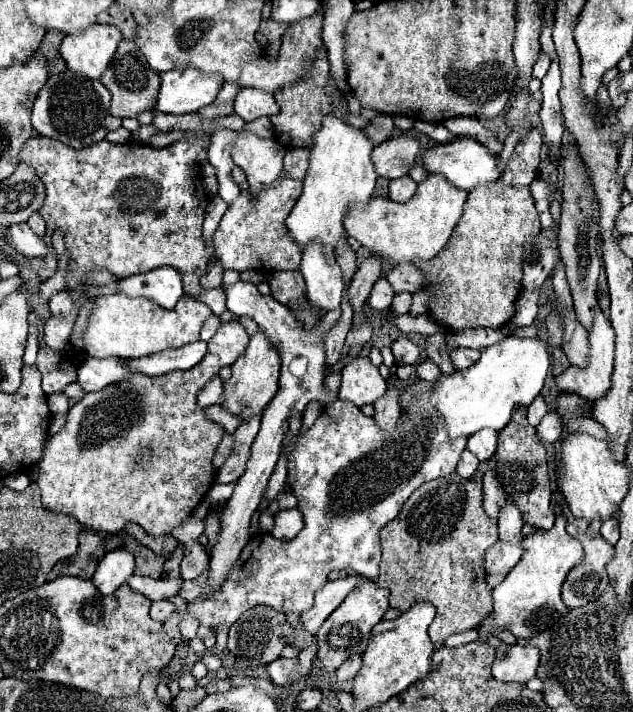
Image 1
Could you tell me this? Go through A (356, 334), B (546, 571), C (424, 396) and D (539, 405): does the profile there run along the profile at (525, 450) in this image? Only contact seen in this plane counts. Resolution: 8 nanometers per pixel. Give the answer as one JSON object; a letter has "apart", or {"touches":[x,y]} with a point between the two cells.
{"A":"apart","B":{"touches":[550,526]},"C":{"touches":[511,416]},"D":{"touches":[527,418]}}

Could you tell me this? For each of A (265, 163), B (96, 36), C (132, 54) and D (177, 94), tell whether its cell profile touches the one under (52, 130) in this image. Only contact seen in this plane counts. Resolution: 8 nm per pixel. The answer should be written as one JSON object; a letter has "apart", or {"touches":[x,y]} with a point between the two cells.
{"A":"apart","B":{"touches":[83,74]},"C":{"touches":[110,100]},"D":"apart"}

